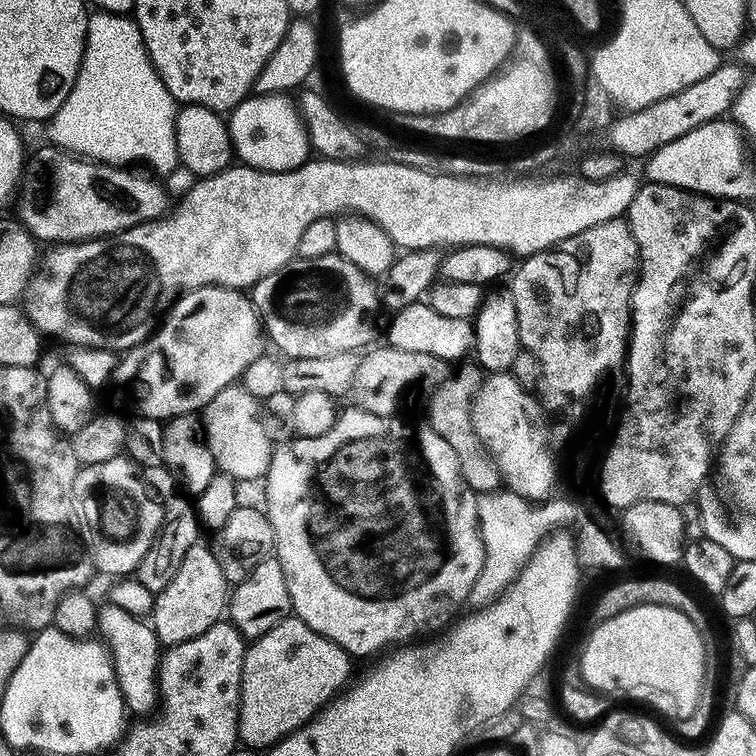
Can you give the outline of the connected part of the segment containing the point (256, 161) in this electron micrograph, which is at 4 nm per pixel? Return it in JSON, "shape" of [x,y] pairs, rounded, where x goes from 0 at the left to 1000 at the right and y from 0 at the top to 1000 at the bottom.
{"shape":[[[382,123],[329,126],[307,144],[299,163],[308,202],[324,221],[349,228],[377,228],[406,216],[410,209],[413,194],[407,175],[397,153],[396,139]]]}

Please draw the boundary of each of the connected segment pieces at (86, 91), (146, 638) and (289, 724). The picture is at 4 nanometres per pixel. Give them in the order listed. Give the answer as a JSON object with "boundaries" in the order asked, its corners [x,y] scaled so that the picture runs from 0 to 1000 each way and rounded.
{"boundaries":[[[[131,13],[123,15],[116,24],[116,44],[114,45],[114,56],[116,58],[111,62],[111,81],[108,82],[108,87],[103,93],[103,103],[101,104],[101,111],[93,119],[93,124],[87,130],[87,135],[82,135],[82,140],[79,142],[79,144],[77,144],[77,147],[71,149],[71,152],[69,152],[67,159],[62,160],[61,169],[63,169],[63,180],[66,184],[69,184],[65,187],[67,187],[67,189],[73,192],[73,194],[91,204],[99,204],[107,209],[115,209],[118,212],[126,212],[128,214],[136,214],[140,217],[152,217],[155,220],[169,220],[176,216],[173,212],[187,212],[188,216],[197,217],[197,220],[202,222],[202,225],[200,224],[202,229],[230,226],[231,222],[235,222],[235,208],[233,205],[233,151],[235,147],[235,134],[228,128],[228,126],[225,124],[225,119],[220,119],[220,114],[214,108],[214,103],[212,102],[210,98],[208,98],[206,90],[198,82],[198,77],[196,75],[196,67],[193,66],[193,61],[188,56],[188,45],[183,40],[183,34],[180,33],[179,25],[176,25],[176,22],[169,19],[157,21],[156,19],[151,19],[149,16],[135,16]]],[[[138,796],[131,800],[127,811],[127,836],[138,856],[143,858],[143,866],[148,874],[148,888],[153,890],[153,901],[164,925],[165,938],[173,946],[176,942],[180,950],[194,948],[209,926],[209,890],[214,853],[212,845],[206,843],[206,835],[201,832],[200,824],[194,819],[168,811],[167,807],[144,796]]],[[[382,817],[368,828],[352,833],[341,845],[324,856],[320,892],[317,893],[317,966],[321,988],[353,992],[360,985],[393,968],[407,956],[425,937],[433,934],[440,921],[450,919],[460,909],[466,894],[467,869],[438,847],[410,833],[398,820]]]]}

